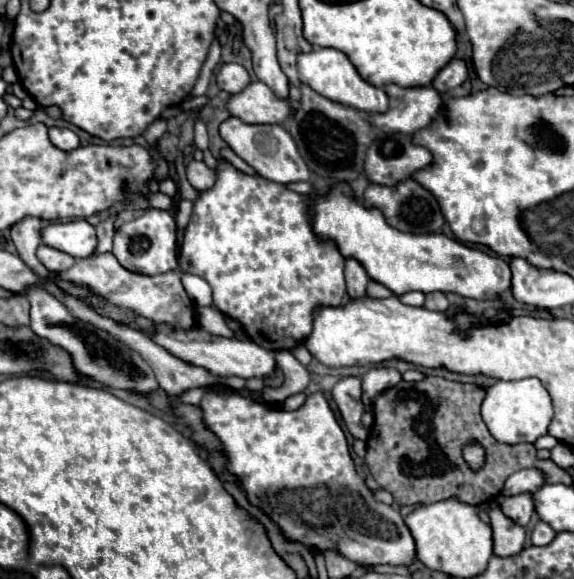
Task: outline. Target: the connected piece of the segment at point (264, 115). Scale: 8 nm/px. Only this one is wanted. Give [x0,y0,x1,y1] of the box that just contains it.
[225,82,291,124]

